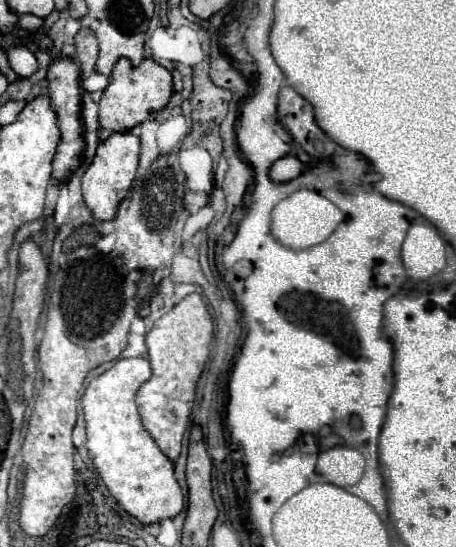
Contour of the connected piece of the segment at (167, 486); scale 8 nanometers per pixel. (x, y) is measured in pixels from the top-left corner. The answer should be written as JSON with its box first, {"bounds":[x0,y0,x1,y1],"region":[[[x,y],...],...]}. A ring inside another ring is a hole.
{"bounds":[82,358,185,524],"region":[[[120,358],[110,370],[94,378],[82,396],[88,456],[116,502],[142,524],[174,518],[185,507],[184,495],[174,476],[174,464],[144,430],[134,402],[138,388],[150,376],[152,368],[148,358]]]}

